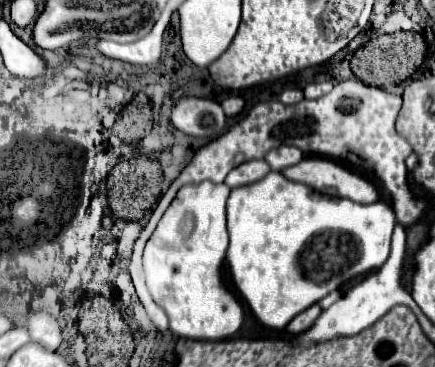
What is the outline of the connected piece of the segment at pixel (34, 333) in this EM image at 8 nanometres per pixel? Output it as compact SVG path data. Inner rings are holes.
M42 311L32 313L28 319L28 331L30 331L30 337L34 343L38 343L50 351L56 351L62 343L60 325L48 313L42 313Z

